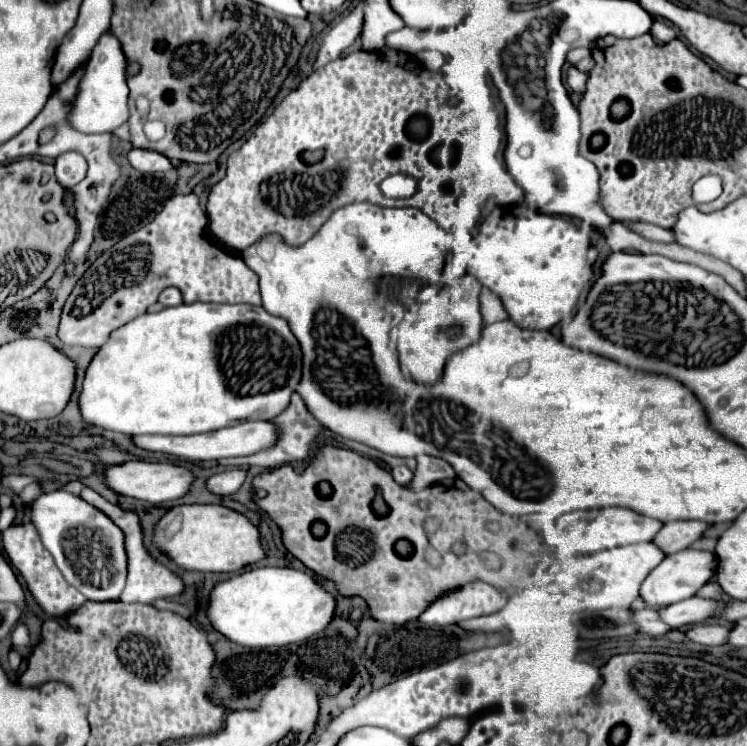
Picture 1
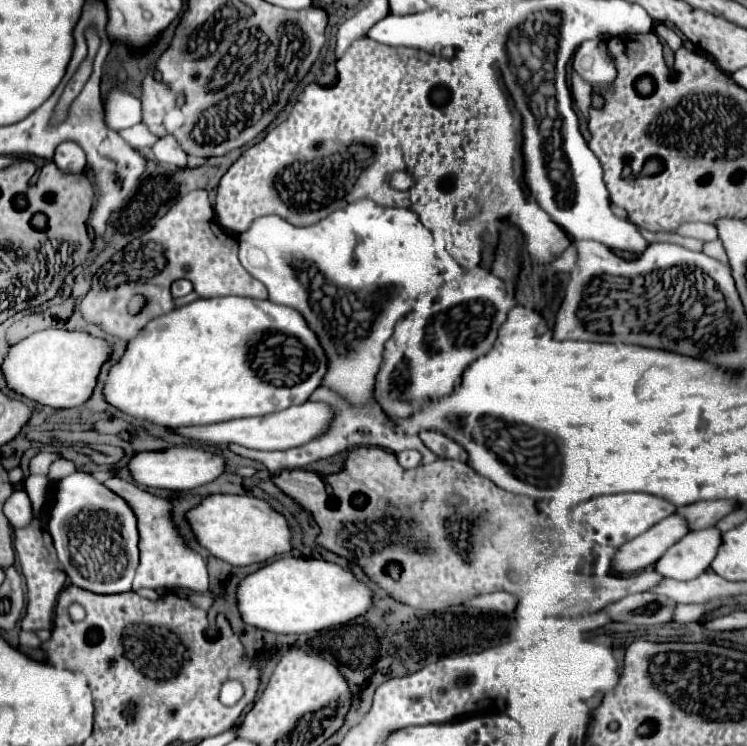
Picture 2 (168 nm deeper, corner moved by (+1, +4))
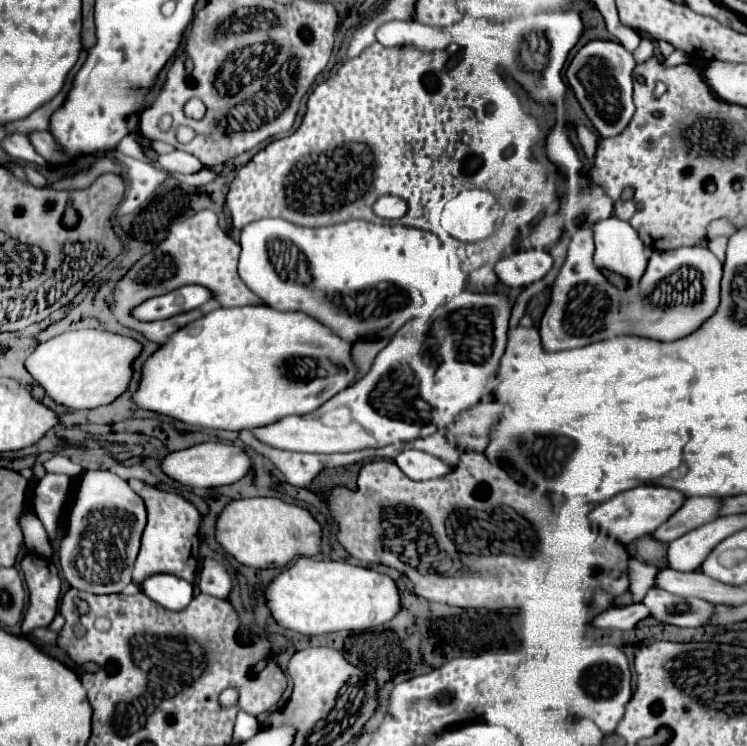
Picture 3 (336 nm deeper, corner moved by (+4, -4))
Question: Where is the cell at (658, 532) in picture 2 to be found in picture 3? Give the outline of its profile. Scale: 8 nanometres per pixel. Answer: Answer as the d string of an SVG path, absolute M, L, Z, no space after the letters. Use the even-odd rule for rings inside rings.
M693 497L683 503L683 507L667 519L651 537L655 537L661 543L675 541L677 537L683 537L685 533L701 527L703 523L709 523L717 517L719 501L713 497Z

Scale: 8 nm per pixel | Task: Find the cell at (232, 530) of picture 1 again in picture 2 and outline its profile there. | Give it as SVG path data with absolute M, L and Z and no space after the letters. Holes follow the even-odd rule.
M210 495L188 511L188 521L200 541L214 557L230 565L264 563L276 555L292 551L292 531L282 513L264 499L252 495Z

